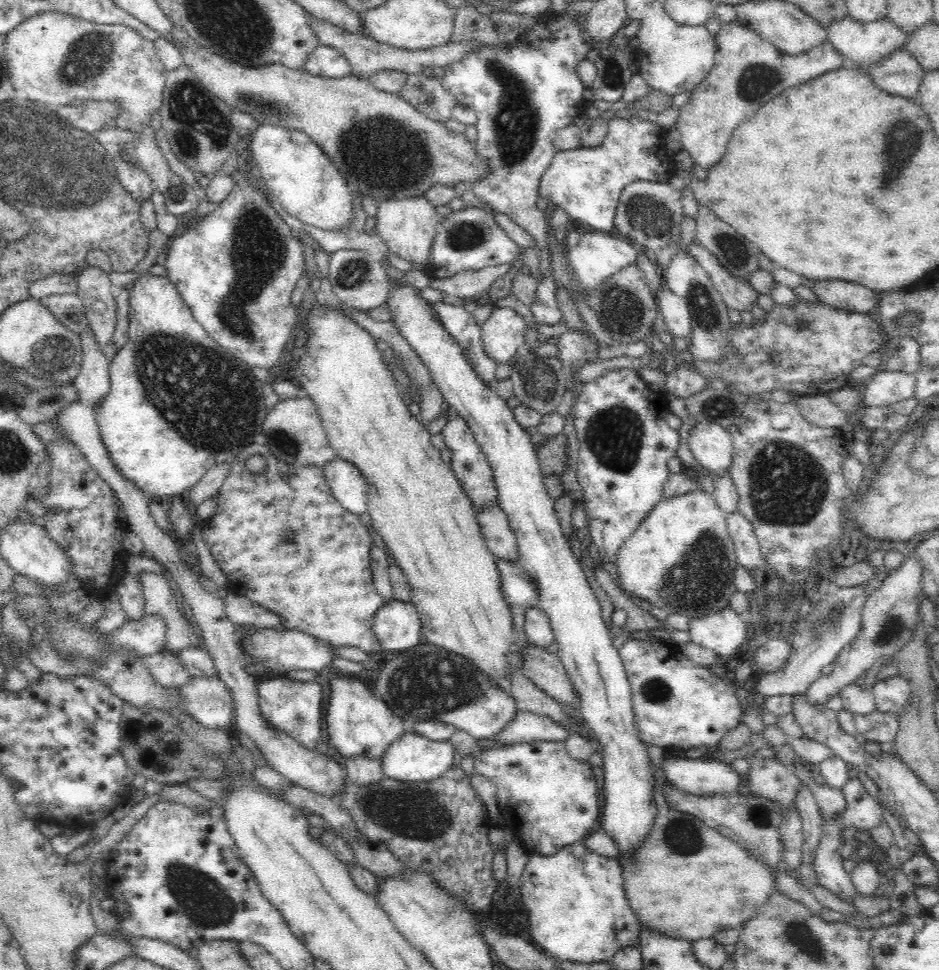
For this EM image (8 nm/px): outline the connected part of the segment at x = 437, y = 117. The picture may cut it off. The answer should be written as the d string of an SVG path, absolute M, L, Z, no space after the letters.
M416 73L407 76L400 96L430 120L445 122L458 102L444 89L438 73Z

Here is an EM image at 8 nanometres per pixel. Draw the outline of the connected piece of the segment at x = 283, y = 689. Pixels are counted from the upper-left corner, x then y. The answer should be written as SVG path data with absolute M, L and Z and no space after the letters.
M276 677L260 679L257 683L256 695L258 695L260 715L272 729L292 735L296 742L308 750L316 748L321 737L322 700L324 700L324 690L318 681L301 682Z

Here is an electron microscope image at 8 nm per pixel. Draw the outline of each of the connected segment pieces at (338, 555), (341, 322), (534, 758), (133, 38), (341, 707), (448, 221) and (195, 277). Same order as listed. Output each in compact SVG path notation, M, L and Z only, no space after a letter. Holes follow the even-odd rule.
M260 439L260 442L256 440L252 446L248 445L248 448L244 448L242 452L230 461L230 470L228 470L228 476L226 480L220 484L217 496L214 498L217 502L216 514L208 520L202 521L201 533L203 539L206 541L216 565L227 575L226 582L230 587L230 592L245 596L250 602L262 606L266 611L270 611L282 619L280 629L284 630L300 630L300 632L309 634L314 638L317 638L332 647L340 648L342 646L353 646L363 650L368 657L384 655L380 641L376 638L374 631L372 631L373 620L376 611L385 600L378 594L378 591L373 587L372 576L370 576L370 549L373 546L373 540L370 537L367 526L360 521L360 517L356 516L342 508L340 503L336 501L330 487L323 473L323 469L316 466L302 467L300 465L288 465L277 459L270 449ZM254 454L260 454L266 458L268 467L266 471L259 475L252 475L248 469L246 469L246 460L249 456Z
M315 305L310 310L308 320L304 322L305 331L308 334L308 342L305 344L308 348L308 354L302 358L302 362L298 364L294 370L294 376L300 380L301 387L307 392L307 395L315 402L318 412L322 419L322 425L328 435L331 447L335 451L336 456L344 459L346 462L352 463L368 483L368 508L367 512L370 515L371 525L373 530L382 536L383 546L385 546L392 556L395 565L398 566L410 585L410 601L414 603L420 615L422 623L421 636L428 644L440 647L448 652L452 652L460 657L464 657L466 661L470 661L480 673L488 675L492 685L498 685L502 689L507 690L507 683L509 682L510 665L508 663L507 655L516 649L516 639L512 635L513 618L512 607L503 599L501 589L501 579L498 571L498 563L495 556L487 548L483 534L481 533L481 526L477 517L477 513L473 509L472 501L466 496L460 481L454 476L450 466L446 465L440 457L440 451L431 444L431 435L428 434L426 428L418 424L404 403L402 396L396 389L396 380L393 374L387 370L385 362L380 357L374 339L368 332L359 328L353 320L345 318L343 314L338 312L323 312L323 310Z
M532 741L510 746L493 746L491 742L484 742L473 755L473 760L475 772L484 776L496 788L504 826L512 831L528 854L552 855L568 846L574 846L589 836L594 821L600 816L600 792L592 768L586 761L572 758L564 747L564 741Z
M56 11L43 12L5 36L5 53L13 87L24 91L30 102L58 108L70 106L76 98L106 100L121 106L112 125L128 130L150 127L152 115L162 107L169 70L156 55L154 42L128 26L99 25Z
M348 674L333 675L330 680L330 698L326 724L329 741L344 758L368 757L380 759L386 749L408 729L407 724L388 708L386 702L372 695L372 690L361 677Z
M467 206L464 210L452 211L438 223L426 272L431 278L450 278L458 272L512 264L520 251L521 248L494 221L492 213L484 208Z
M231 174L236 181L234 190L222 201L219 202L218 207L208 213L205 217L201 217L189 228L185 228L179 235L172 237L170 243L166 247L166 258L163 267L166 274L164 277L170 279L176 286L179 294L182 296L186 305L192 310L194 319L203 327L203 330L212 338L219 346L234 354L236 358L244 360L251 368L260 368L262 370L270 371L281 364L281 357L285 350L286 344L291 340L293 333L298 325L300 325L299 306L294 305L291 301L292 291L295 289L296 281L304 272L304 261L302 261L302 245L298 243L298 239L294 234L300 235L284 223L282 217L276 213L276 210L270 206L270 202L264 199L264 195L252 189L242 177L242 174Z

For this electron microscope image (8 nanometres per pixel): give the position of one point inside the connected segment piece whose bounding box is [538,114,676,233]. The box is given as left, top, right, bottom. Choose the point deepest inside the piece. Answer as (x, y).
(586, 182)

